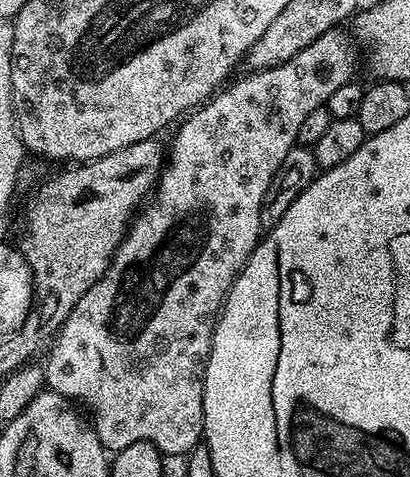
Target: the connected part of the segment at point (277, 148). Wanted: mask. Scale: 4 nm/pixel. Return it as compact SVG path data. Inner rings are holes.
M333 28L322 32L322 36L318 36L318 40L314 40L314 44L302 48L302 52L298 52L298 56L290 56L290 60L265 70L248 72L245 78L236 83L233 81L227 88L213 94L195 112L189 113L175 127L175 129L177 128L176 135L172 138L172 146L170 142L167 147L164 168L160 171L160 181L156 183L150 201L132 219L128 233L124 235L120 247L114 252L112 262L106 268L106 272L86 292L86 296L82 296L82 300L78 300L78 304L74 304L70 316L66 316L66 320L60 325L56 337L51 339L50 345L47 347L46 353L43 355L45 358L42 358L45 387L58 392L69 402L79 404L86 411L86 414L86 409L88 409L89 415L87 414L87 417L90 419L90 425L96 431L98 440L103 444L105 451L115 452L122 448L130 448L130 444L149 442L157 446L163 455L187 454L189 450L201 445L204 436L204 413L202 412L204 362L210 352L216 320L224 308L224 302L228 298L230 288L240 274L240 270L248 263L248 257L252 255L257 242L262 237L260 224L262 196L266 196L266 188L270 188L270 180L274 176L274 172L278 172L282 160L286 160L286 152L290 152L292 147L297 145L298 127L304 123L306 116L310 116L310 112L314 112L314 108L327 104L330 95L337 88L342 88L342 84L353 81L355 74L352 73L356 70L356 50L358 51L357 43L347 29Z

